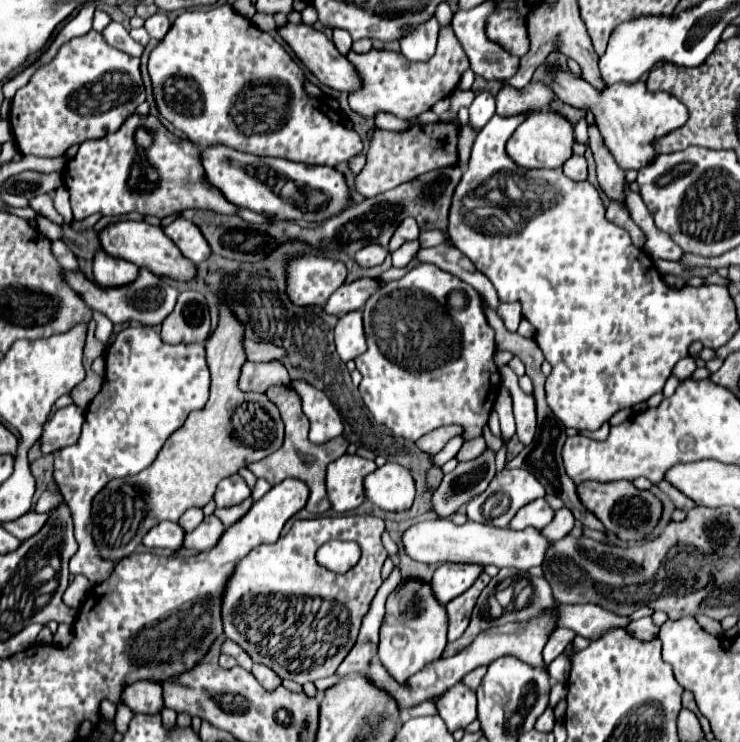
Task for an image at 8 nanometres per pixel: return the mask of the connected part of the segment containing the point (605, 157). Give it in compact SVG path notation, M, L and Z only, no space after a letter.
M588 128L588 144L592 148L596 166L598 166L598 182L604 188L604 192L608 194L608 198L616 198L616 200L624 200L624 170L616 164L616 160L612 158L612 154L608 152L608 148L604 146L600 132L596 128Z

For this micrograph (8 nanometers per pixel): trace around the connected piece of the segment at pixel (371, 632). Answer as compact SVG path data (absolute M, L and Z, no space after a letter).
M394 568L390 572L390 576L384 580L384 584L380 586L378 594L372 600L372 606L370 606L368 614L364 616L358 642L354 644L350 654L338 666L338 670L336 670L338 678L368 670L372 658L378 654L378 632L380 632L380 626L382 626L382 620L384 620L384 602L398 588L400 582L402 582L400 570Z

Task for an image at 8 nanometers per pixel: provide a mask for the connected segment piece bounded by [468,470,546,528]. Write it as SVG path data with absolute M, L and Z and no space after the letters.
M502 470L500 474L496 474L496 478L490 482L490 486L486 488L486 492L482 492L480 496L472 498L472 502L468 502L468 518L480 524L492 524L498 528L506 528L508 522L512 520L512 516L518 512L518 508L522 508L524 504L542 498L544 486L538 482L538 478L528 472L528 470Z

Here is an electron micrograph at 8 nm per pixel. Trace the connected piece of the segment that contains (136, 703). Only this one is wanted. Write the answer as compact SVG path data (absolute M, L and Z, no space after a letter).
M136 682L124 690L124 704L136 714L158 714L164 708L162 686L158 682Z

